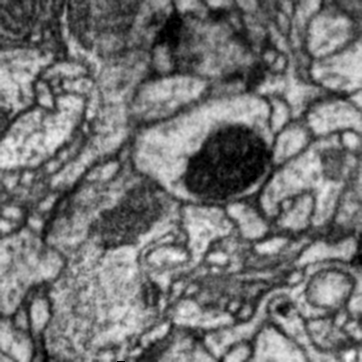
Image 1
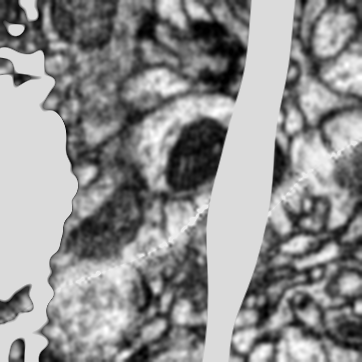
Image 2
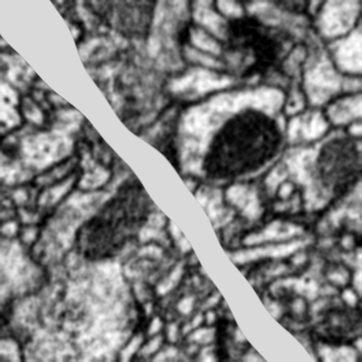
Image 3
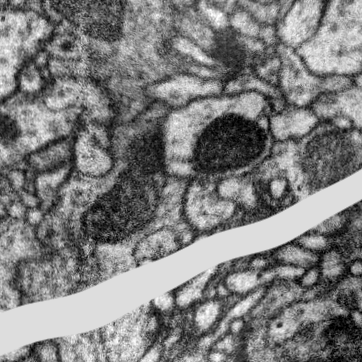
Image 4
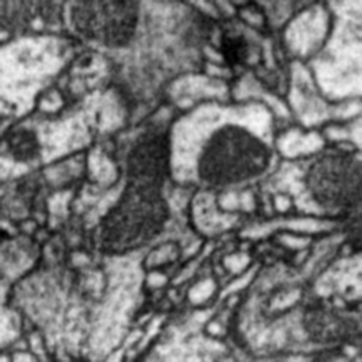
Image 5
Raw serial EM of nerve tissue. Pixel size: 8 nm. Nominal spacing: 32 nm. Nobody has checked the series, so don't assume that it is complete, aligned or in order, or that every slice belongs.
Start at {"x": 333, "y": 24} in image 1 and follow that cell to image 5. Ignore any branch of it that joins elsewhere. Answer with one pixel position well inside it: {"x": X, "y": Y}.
{"x": 303, "y": 35}

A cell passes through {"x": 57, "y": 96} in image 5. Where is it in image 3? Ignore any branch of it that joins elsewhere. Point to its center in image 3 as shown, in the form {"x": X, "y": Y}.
{"x": 35, "y": 115}

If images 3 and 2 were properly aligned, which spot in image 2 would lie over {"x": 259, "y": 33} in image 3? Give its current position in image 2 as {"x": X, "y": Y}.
{"x": 224, "y": 42}

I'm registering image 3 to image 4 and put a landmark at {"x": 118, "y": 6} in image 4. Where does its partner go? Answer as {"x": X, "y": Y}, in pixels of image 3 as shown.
{"x": 148, "y": 2}

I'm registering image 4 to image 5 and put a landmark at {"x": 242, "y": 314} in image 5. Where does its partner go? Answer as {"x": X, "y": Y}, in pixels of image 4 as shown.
{"x": 247, "y": 338}

